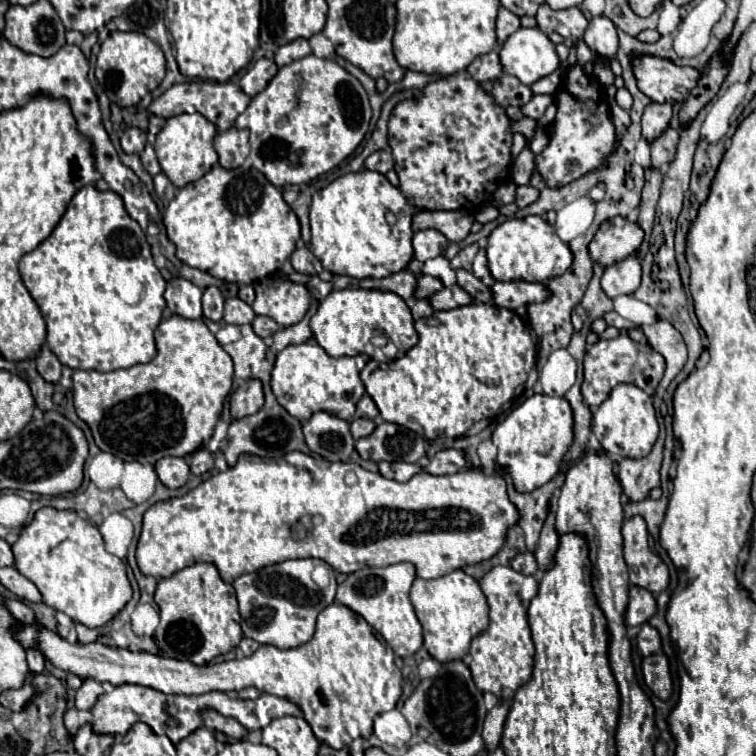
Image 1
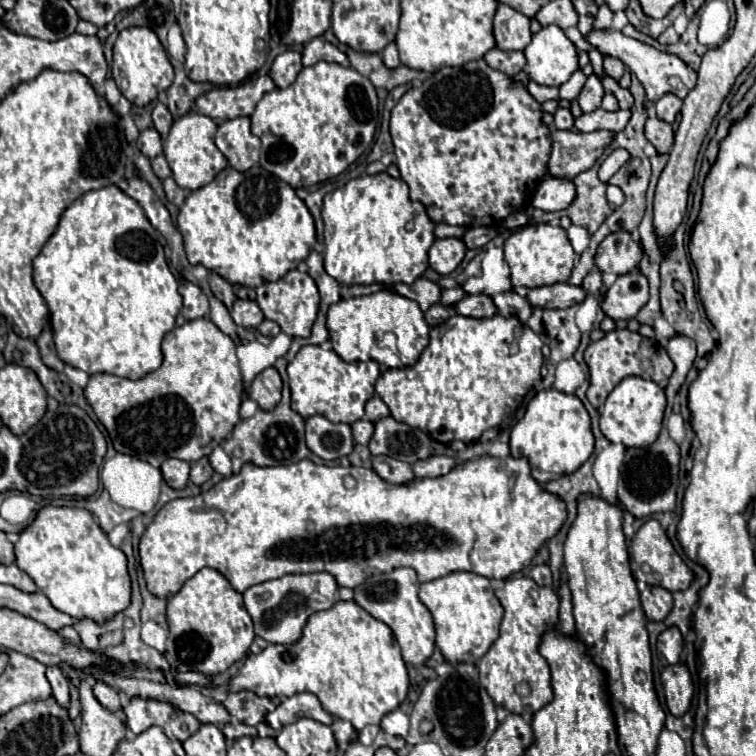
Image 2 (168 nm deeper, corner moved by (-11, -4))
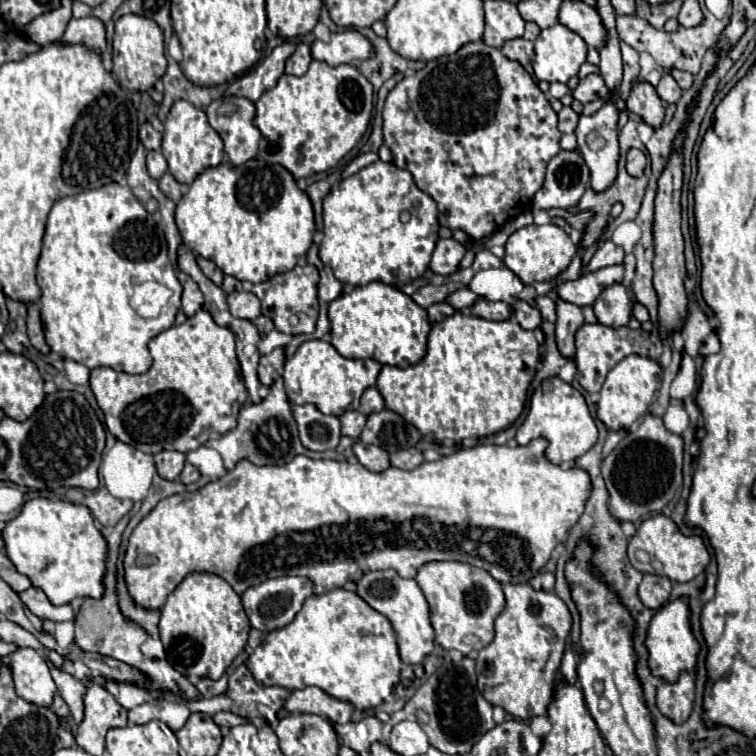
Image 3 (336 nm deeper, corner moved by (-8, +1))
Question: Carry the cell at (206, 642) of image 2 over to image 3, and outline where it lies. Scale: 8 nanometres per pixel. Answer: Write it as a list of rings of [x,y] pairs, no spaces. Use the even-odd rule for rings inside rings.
[[[188,574],[166,598],[160,614],[160,640],[166,650],[166,660],[184,676],[196,674],[218,680],[232,660],[246,648],[250,622],[240,596],[216,574]]]

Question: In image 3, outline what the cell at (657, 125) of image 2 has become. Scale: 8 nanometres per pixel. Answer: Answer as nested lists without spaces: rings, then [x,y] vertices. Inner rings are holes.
[[[636,82],[632,86],[632,94],[626,100],[628,112],[638,114],[652,128],[660,128],[664,122],[664,102],[658,98],[656,90],[650,84]]]

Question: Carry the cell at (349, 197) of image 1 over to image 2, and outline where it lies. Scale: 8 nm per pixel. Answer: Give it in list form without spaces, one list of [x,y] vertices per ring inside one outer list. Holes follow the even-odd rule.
[[[387,173],[361,175],[347,185],[325,195],[323,199],[325,221],[325,271],[341,285],[371,285],[371,283],[405,283],[411,285],[429,267],[427,251],[435,241],[435,223],[429,219],[427,209],[409,197],[409,187],[403,179]]]

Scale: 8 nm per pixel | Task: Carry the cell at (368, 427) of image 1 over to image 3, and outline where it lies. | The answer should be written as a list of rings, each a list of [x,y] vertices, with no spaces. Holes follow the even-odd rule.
[[[350,410],[348,414],[340,416],[340,422],[342,422],[342,434],[358,440],[362,434],[362,428],[366,424],[366,416],[356,412],[356,410]]]

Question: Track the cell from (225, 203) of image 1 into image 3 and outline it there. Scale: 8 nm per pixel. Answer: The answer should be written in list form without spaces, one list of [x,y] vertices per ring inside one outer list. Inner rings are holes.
[[[248,160],[246,164],[242,166],[232,166],[230,162],[222,162],[220,166],[216,168],[208,168],[204,174],[200,174],[188,188],[188,192],[182,196],[182,200],[176,204],[176,226],[180,230],[180,236],[182,236],[182,242],[198,256],[206,258],[206,260],[212,260],[224,274],[228,276],[234,276],[238,280],[248,280],[248,282],[264,282],[264,278],[272,278],[276,274],[282,274],[282,272],[288,272],[296,266],[296,262],[308,252],[308,248],[312,246],[312,236],[314,236],[314,212],[312,212],[312,204],[310,204],[310,198],[306,196],[306,192],[302,192],[298,186],[296,186],[296,180],[292,178],[292,174],[288,174],[288,170],[284,170],[282,166],[276,166],[276,164],[266,164],[264,160]]]

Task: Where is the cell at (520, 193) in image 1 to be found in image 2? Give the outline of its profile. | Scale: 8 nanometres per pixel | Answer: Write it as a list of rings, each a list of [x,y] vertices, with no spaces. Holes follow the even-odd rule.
[[[547,177],[535,191],[531,205],[541,211],[561,211],[571,205],[575,199],[575,183],[573,179],[561,179],[561,177]]]

